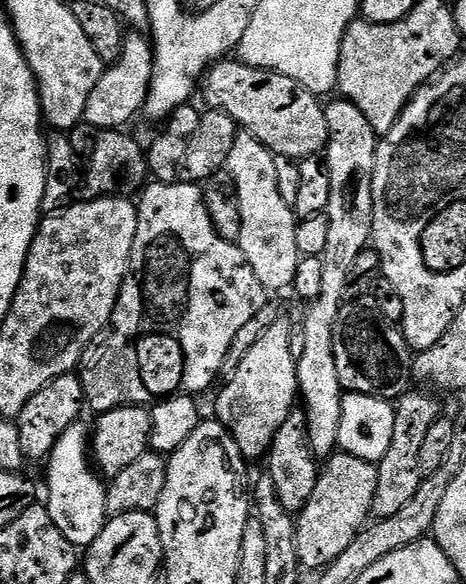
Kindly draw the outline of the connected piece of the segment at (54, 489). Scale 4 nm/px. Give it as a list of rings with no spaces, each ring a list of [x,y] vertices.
[[[77,421],[70,429],[66,429],[66,433],[62,433],[62,437],[58,437],[58,445],[54,445],[52,454],[46,460],[46,466],[46,506],[50,517],[66,537],[66,541],[70,541],[77,549],[87,549],[98,537],[98,533],[102,533],[109,514],[106,483],[90,462],[90,431],[83,427],[83,422]]]

